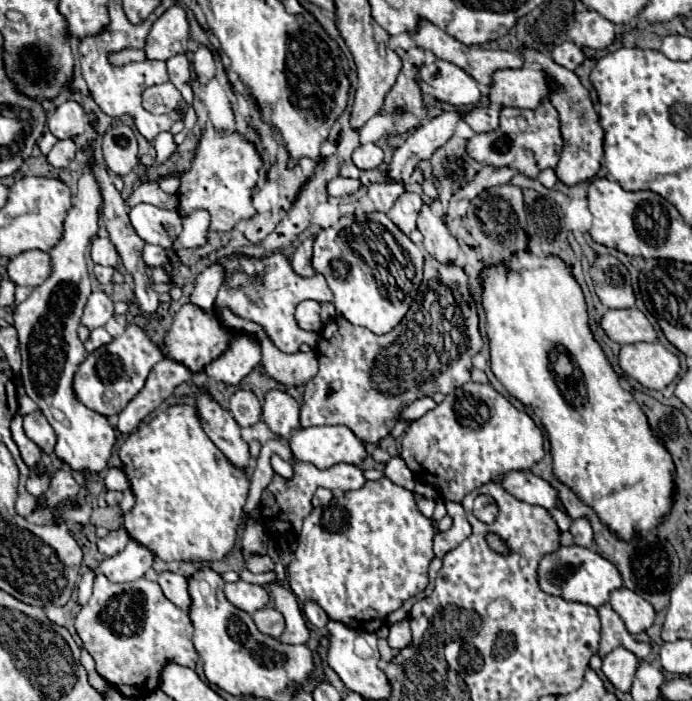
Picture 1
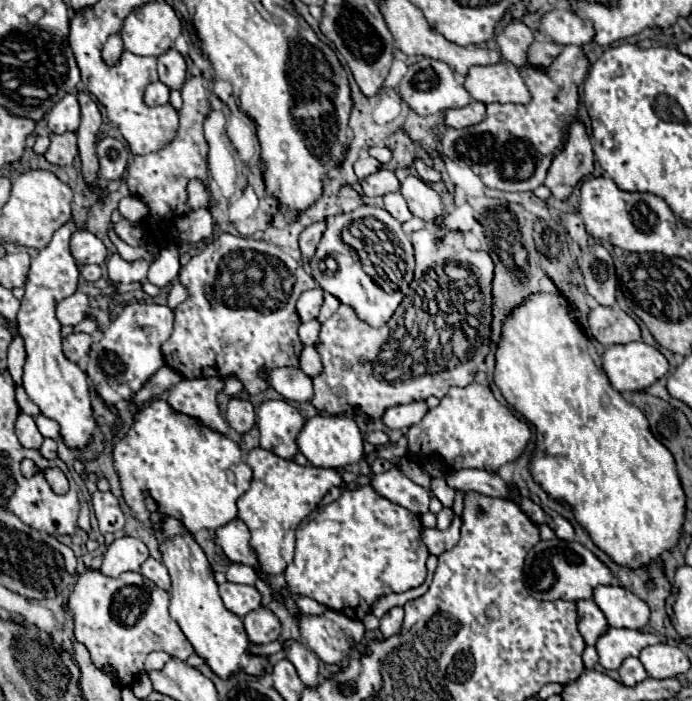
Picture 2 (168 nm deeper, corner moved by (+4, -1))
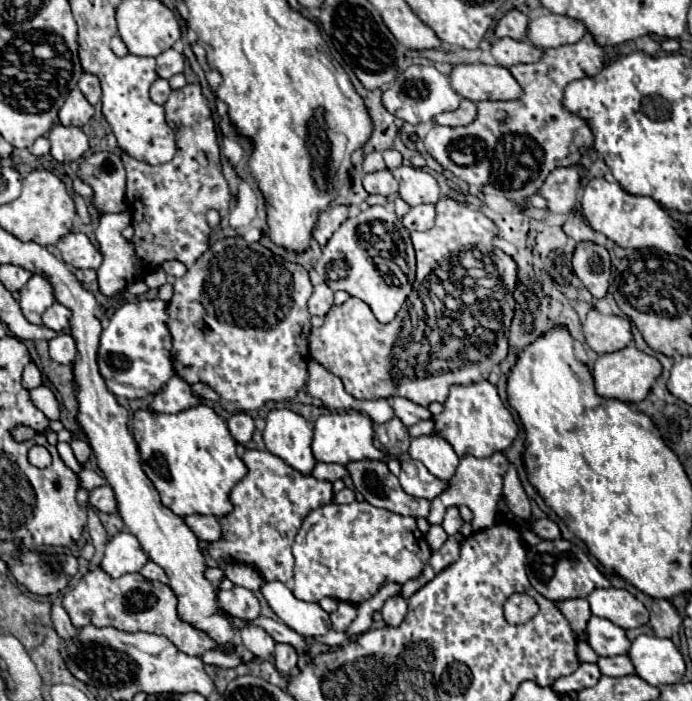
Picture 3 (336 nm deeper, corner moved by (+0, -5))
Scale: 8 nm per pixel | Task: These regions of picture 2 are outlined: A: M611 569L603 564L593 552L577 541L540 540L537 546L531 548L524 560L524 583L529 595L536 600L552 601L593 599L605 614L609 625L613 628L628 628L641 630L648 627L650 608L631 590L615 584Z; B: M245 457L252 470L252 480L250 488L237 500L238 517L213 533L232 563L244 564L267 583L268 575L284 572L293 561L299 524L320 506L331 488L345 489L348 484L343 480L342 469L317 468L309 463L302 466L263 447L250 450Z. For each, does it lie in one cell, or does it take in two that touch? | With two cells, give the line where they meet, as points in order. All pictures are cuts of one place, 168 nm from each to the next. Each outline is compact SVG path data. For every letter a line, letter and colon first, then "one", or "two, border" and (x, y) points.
A: two, border (613, 583), (599, 585), (592, 592), (593, 598)
B: two, border (238, 516), (249, 530), (249, 543), (258, 555), (258, 563), (261, 569), (267, 575)

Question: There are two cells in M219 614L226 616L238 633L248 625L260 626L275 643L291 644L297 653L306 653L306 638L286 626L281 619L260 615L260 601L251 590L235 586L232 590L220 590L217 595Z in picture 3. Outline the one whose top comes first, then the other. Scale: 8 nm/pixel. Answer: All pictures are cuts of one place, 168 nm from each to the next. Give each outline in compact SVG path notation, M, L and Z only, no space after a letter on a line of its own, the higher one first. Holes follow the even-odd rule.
M235 586L232 590L220 590L218 605L224 612L241 620L253 620L260 615L260 601L251 590Z
M223 609L219 610L219 614L226 616L227 619L229 619L229 622L231 622L231 627L238 633L242 628L245 628L248 625L260 626L263 628L263 631L267 632L267 634L273 638L275 643L282 642L284 644L291 644L291 646L295 647L298 654L305 654L308 651L306 638L303 638L303 636L297 634L295 630L286 626L281 619L272 619L271 617L259 615L253 620L241 620L234 616L230 616L230 614L224 612Z

